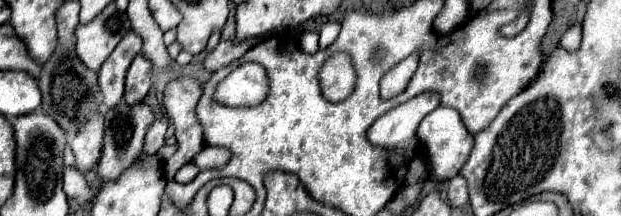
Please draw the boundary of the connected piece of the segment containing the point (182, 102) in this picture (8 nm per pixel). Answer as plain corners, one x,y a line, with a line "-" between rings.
189,76
175,78
165,86
163,106
167,106
167,116
175,126
175,136
179,142
175,154
165,162
165,176
169,176
169,180
203,148
201,126
195,118
195,106
199,96
201,82

